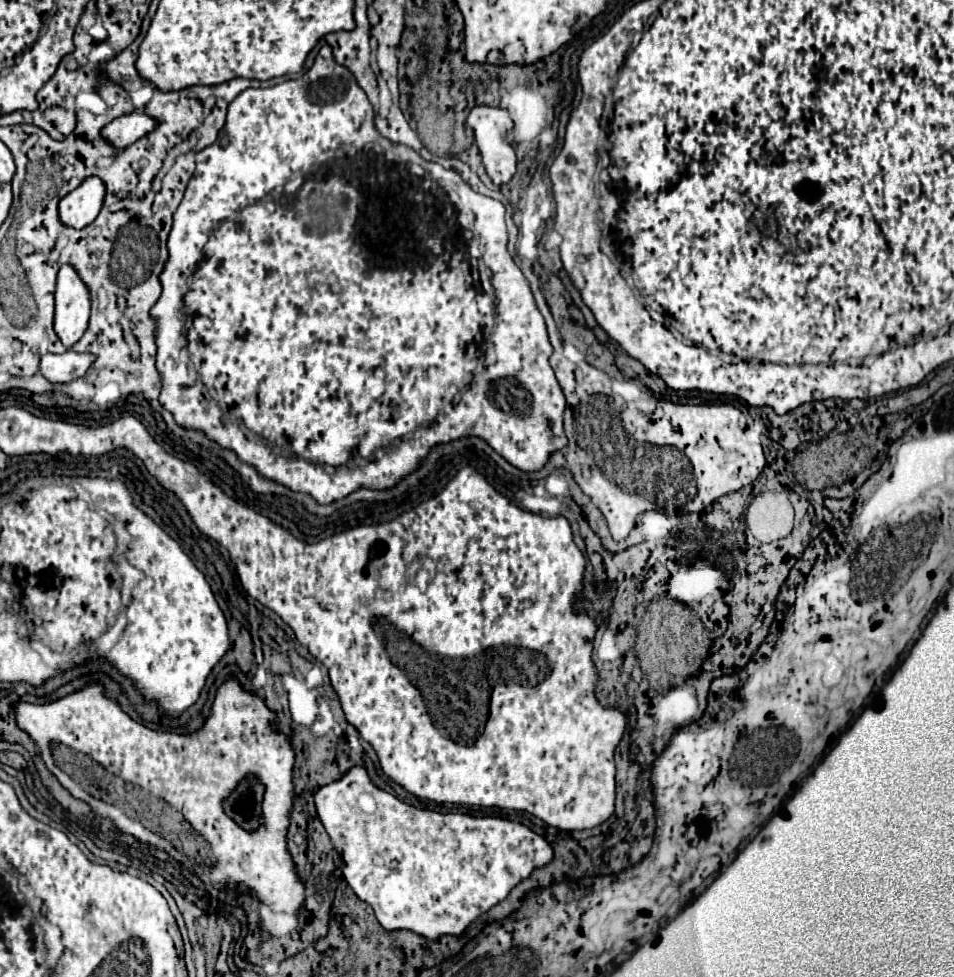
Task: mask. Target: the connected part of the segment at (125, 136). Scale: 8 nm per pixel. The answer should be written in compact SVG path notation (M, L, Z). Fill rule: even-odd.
M131 112L125 116L115 118L111 124L103 126L101 136L117 150L127 148L129 144L133 144L135 140L139 140L141 136L145 136L147 132L151 132L155 128L155 120L145 116L143 112Z

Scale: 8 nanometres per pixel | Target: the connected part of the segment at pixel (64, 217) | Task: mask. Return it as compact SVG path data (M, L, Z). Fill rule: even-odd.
M93 176L85 180L79 188L69 192L59 202L59 220L75 230L89 226L97 218L97 212L101 210L103 196L105 196L105 186L99 178Z

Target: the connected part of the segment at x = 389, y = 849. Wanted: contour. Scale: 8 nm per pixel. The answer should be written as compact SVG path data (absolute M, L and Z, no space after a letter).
M353 766L349 772L345 772L339 780L323 786L317 790L315 794L315 808L319 814L321 824L325 826L333 846L337 852L341 852L343 858L343 876L347 880L347 884L351 886L351 890L363 900L367 902L373 910L375 916L379 920L379 924L385 930L411 930L427 940L437 940L439 936L445 934L455 934L459 936L475 918L479 918L481 914L485 914L489 908L497 906L499 902L503 902L507 898L507 894L523 880L527 880L531 876L533 870L543 868L547 864L553 862L555 854L553 848L549 846L549 842L545 838L541 838L539 834L535 834L533 830L529 830L527 826L519 824L519 822L511 822L511 820L503 820L503 818L493 818L493 816L469 816L469 814L459 814L459 812L449 812L449 814L439 814L439 812L431 812L431 810L423 810L423 808L415 808L407 802L401 802L399 798L391 796L389 792L377 788L369 776L367 770L363 766Z

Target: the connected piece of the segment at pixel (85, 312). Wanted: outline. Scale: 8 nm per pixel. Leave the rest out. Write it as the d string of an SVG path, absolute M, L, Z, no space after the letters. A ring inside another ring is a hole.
M61 266L55 288L53 328L63 346L71 348L85 332L89 322L89 290L81 284L71 266Z

